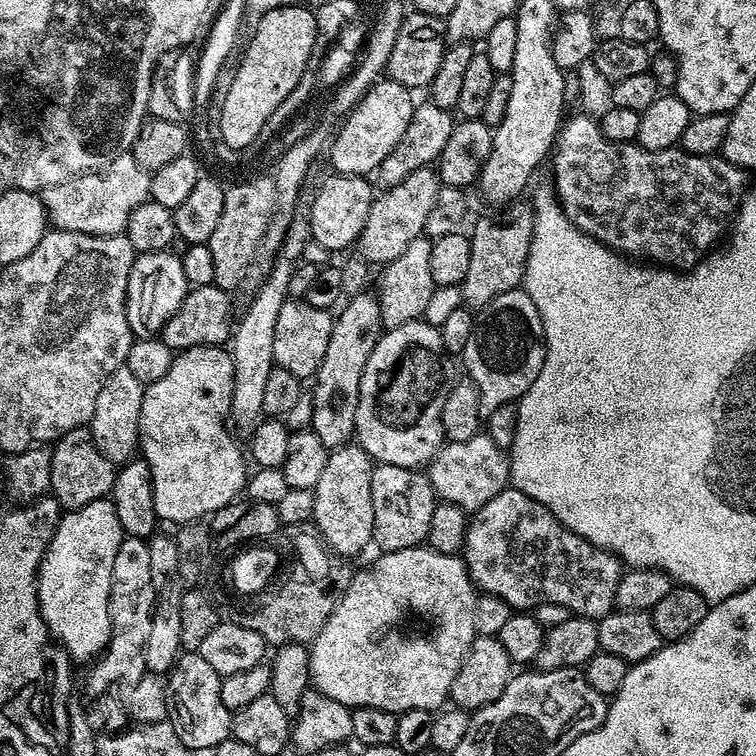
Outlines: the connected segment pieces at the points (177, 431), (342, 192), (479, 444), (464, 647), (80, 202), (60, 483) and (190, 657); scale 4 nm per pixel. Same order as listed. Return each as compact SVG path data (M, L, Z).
M194 346L193 348L184 349L183 352L175 353L172 357L170 370L166 370L166 374L162 374L162 378L158 378L158 382L145 387L144 397L142 398L142 414L138 418L138 426L140 427L138 452L142 459L150 466L150 478L154 486L154 510L161 521L169 520L172 526L179 526L189 522L200 522L205 518L211 517L212 513L217 512L218 509L225 508L226 505L233 503L241 495L242 489L246 484L246 471L244 472L246 452L241 445L240 448L236 445L238 443L237 437L233 435L229 425L226 423L233 390L234 366L232 365L232 358L220 346L215 348L211 348L210 346Z
M341 172L328 174L328 177L316 188L312 196L312 205L308 208L308 235L318 246L326 246L329 254L336 254L359 241L362 226L370 214L374 199L371 179L368 176L347 176Z
M477 434L466 442L445 443L440 453L426 465L426 475L437 497L445 504L453 504L463 512L477 512L494 494L509 487L508 462L510 456L486 434Z
M417 546L406 550L386 552L377 555L377 557L377 560L369 568L364 568L361 572L359 569L353 575L350 586L344 591L344 596L334 606L330 618L326 618L326 626L322 626L320 633L310 641L308 654L311 687L315 688L317 692L326 694L326 698L334 698L334 702L342 702L351 709L362 706L378 706L378 710L390 710L397 714L406 710L426 710L435 713L449 703L454 674L458 674L462 662L467 658L468 651L472 648L472 641L478 635L474 622L478 589L470 578L468 567L459 555L451 556L436 552L427 546Z
M131 154L119 156L105 168L94 172L85 172L83 176L74 176L71 180L63 180L58 186L43 189L44 213L48 216L49 225L61 232L81 232L91 236L118 236L127 229L130 214L142 206L150 197L150 173L142 170L138 162L134 162Z
M87 427L75 428L59 436L51 445L50 494L58 501L61 509L81 508L95 500L103 500L114 486L117 465L111 464L98 450L91 431Z
M183 651L172 665L172 671L167 675L165 688L168 696L168 713L171 716L170 722L173 724L175 734L181 739L182 744L193 752L199 751L199 748L214 750L223 740L231 737L232 713L222 703L221 679L218 670L214 670L214 666L210 666L210 662L206 662L206 658L202 658L199 651Z

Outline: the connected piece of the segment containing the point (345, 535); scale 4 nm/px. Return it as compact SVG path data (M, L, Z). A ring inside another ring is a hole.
M349 442L340 448L331 449L328 461L312 489L314 510L311 523L321 540L337 556L353 558L367 544L373 543L374 504L370 502L370 478L374 461L359 443ZM316 524L316 525L315 525Z

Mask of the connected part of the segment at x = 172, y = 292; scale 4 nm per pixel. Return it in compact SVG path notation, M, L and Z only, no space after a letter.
M171 250L162 252L141 252L130 266L130 278L126 282L126 318L130 322L130 330L137 340L151 340L159 337L160 331L170 322L174 310L182 306L182 298L186 298L190 285L186 282L186 274L182 271L180 257Z

